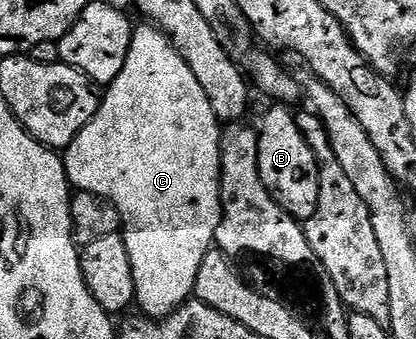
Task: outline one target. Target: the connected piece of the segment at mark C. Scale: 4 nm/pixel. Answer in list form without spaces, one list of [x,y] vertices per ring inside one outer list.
[[[155,25],[137,26],[132,32],[130,53],[126,57],[126,65],[122,73],[113,83],[107,84],[103,92],[100,108],[91,121],[81,129],[78,137],[63,152],[64,171],[68,174],[68,182],[76,191],[89,191],[98,197],[108,199],[115,205],[120,214],[120,226],[126,241],[126,253],[130,253],[130,265],[134,269],[134,289],[136,290],[137,308],[141,307],[147,318],[157,321],[175,313],[182,304],[193,298],[196,290],[198,269],[202,265],[202,257],[213,250],[216,242],[216,226],[220,220],[220,136],[222,124],[216,118],[214,109],[210,105],[210,97],[206,97],[206,89],[198,85],[198,77],[194,77],[194,69],[186,65],[186,61],[174,49],[174,45]]]

